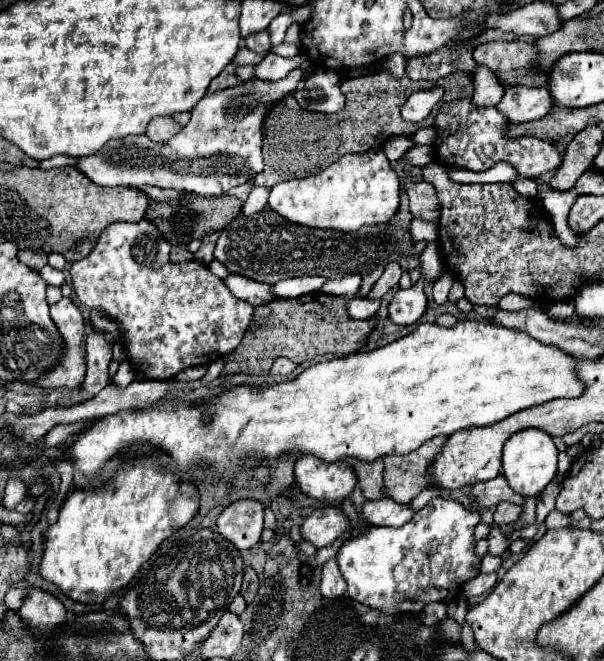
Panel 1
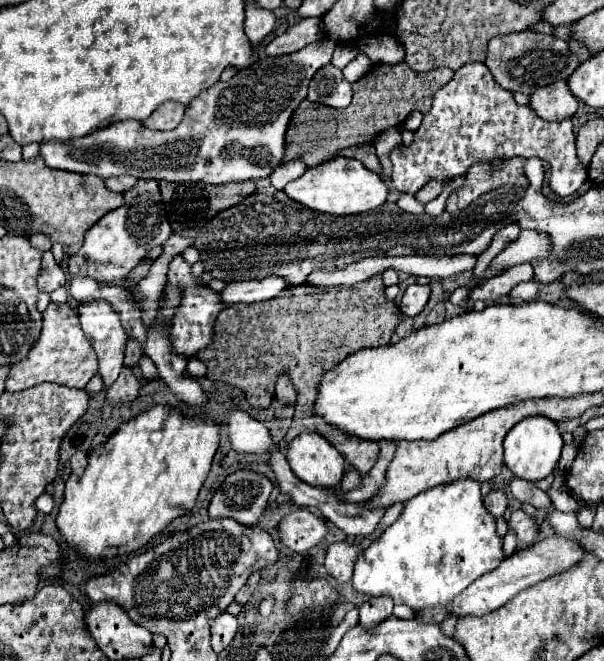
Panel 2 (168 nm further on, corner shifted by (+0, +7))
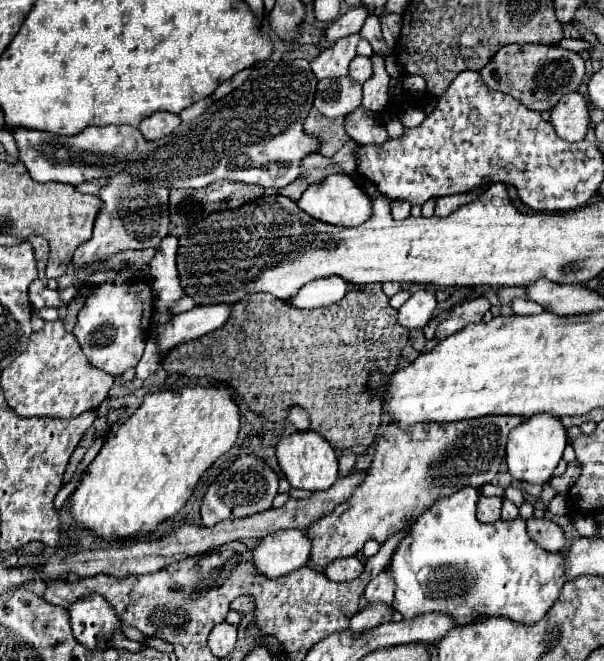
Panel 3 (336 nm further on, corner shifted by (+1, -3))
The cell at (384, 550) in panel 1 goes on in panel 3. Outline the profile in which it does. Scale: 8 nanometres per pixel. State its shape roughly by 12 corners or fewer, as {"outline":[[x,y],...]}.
{"outline":[[462,488],[412,522],[390,574],[404,618],[534,624],[566,556]]}

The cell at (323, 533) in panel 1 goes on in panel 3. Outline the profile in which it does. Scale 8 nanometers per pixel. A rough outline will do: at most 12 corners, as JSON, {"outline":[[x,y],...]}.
{"outline":[[278,530],[252,550],[254,568],[282,578],[306,566],[310,540]]}

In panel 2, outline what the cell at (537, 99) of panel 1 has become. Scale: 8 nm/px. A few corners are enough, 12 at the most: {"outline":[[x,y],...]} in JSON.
{"outline":[[563,80],[535,90],[529,108],[543,120],[575,114]]}

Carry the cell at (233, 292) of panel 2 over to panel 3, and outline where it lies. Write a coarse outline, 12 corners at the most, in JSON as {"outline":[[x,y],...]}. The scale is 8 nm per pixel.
{"outline":[[230,304],[196,306],[152,328],[158,354],[220,328]]}

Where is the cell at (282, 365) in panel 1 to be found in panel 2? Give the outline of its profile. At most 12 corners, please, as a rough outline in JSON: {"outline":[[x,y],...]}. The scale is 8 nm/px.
{"outline":[[279,374],[275,394],[283,402],[295,402],[289,374]]}

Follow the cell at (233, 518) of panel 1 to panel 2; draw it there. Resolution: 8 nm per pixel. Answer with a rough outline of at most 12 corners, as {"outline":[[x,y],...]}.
{"outline":[[255,472],[225,478],[209,504],[211,518],[255,526],[273,484]]}

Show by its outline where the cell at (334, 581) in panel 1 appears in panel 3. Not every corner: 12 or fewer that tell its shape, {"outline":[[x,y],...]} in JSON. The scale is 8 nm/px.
{"outline":[[356,556],[334,560],[324,574],[332,582],[348,582],[362,574]]}

